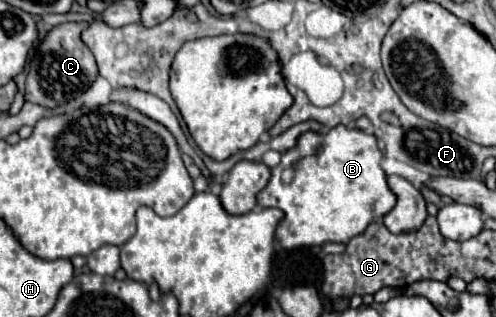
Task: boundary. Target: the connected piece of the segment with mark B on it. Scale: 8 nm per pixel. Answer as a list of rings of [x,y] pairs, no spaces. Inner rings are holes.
[[[337,125],[329,129],[329,133],[309,131],[301,135],[299,143],[283,153],[281,163],[271,169],[271,181],[257,195],[259,207],[277,207],[285,213],[275,231],[277,243],[285,249],[349,243],[355,235],[363,233],[375,217],[391,211],[395,195],[387,187],[381,157],[383,153],[377,139],[359,129]],[[291,163],[295,163],[295,179],[291,185],[283,185],[279,173]]]

